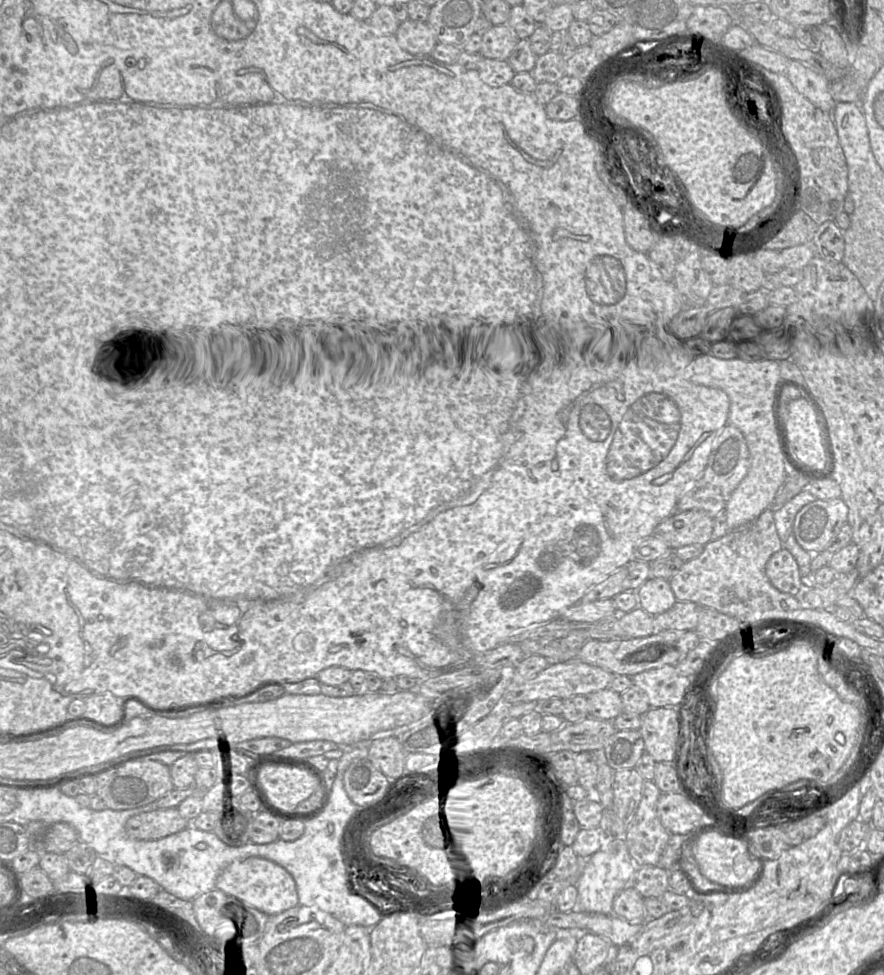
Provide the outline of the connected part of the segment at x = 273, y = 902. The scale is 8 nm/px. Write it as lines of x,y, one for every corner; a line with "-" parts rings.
259,857
234,861
217,878
215,889
228,900
269,915
279,914
298,905
296,884
290,873
280,865

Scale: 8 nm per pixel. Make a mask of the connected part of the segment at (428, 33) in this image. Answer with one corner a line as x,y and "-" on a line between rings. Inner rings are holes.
409,18
400,23
395,36
403,49
414,55
431,55
438,43
427,22

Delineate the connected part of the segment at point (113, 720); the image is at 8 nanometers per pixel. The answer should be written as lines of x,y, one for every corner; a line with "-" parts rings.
97,694
85,698
86,710
82,715
102,725
114,725
122,719
123,698
110,694

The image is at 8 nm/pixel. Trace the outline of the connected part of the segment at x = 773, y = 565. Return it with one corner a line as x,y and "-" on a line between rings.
786,549
773,554
766,564
766,576
779,591
793,596
802,594
802,577
797,561

